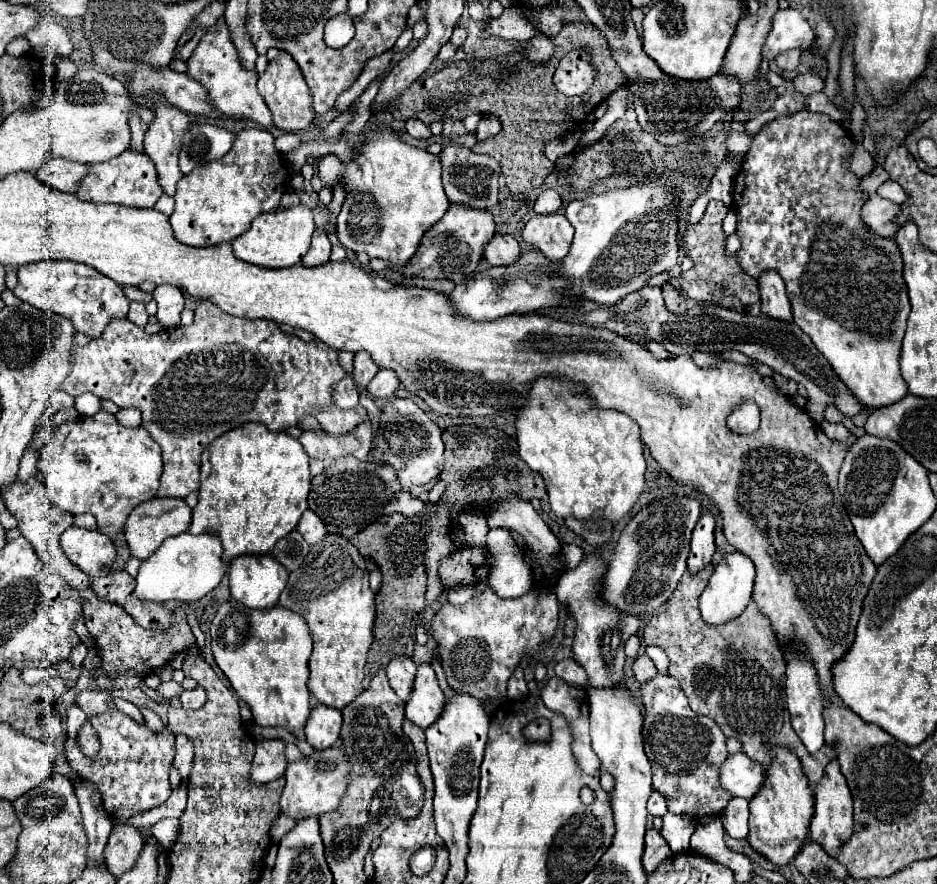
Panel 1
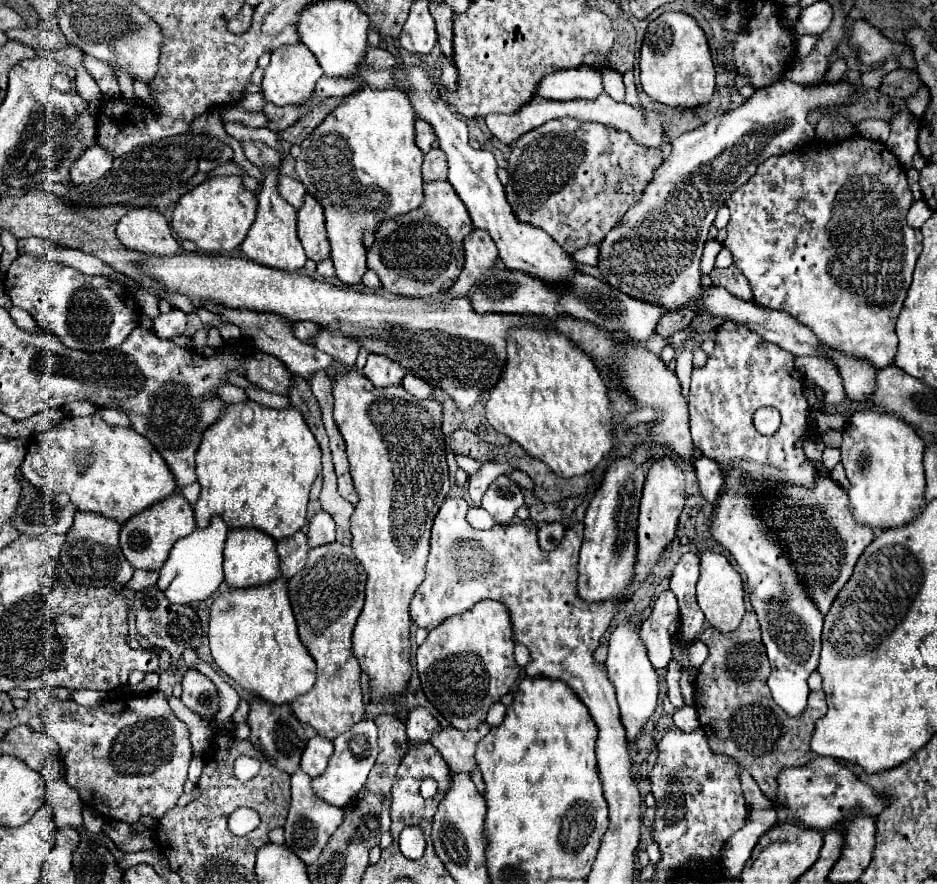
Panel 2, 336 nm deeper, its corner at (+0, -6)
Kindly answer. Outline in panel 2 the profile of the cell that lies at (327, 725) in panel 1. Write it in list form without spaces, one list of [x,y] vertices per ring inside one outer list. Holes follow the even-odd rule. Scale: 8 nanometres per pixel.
[[[316,734],[314,738],[308,740],[308,744],[302,752],[300,768],[310,776],[318,776],[326,770],[326,764],[330,760],[332,752],[334,752],[334,744],[326,736]]]

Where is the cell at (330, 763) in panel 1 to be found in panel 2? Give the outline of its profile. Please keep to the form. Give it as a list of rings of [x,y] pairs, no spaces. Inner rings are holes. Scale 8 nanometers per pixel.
[[[360,720],[348,732],[340,734],[334,740],[334,748],[336,750],[334,750],[324,774],[312,778],[312,790],[316,792],[316,796],[320,800],[342,808],[348,804],[348,800],[352,800],[352,796],[356,796],[362,790],[362,786],[366,784],[366,778],[368,778],[368,772],[376,760],[376,754],[378,754],[376,724],[372,720]]]

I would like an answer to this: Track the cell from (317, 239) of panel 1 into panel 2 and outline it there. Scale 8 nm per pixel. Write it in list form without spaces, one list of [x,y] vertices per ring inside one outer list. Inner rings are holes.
[[[306,194],[304,204],[298,210],[298,238],[308,258],[320,262],[330,256],[330,244],[326,240],[324,228],[324,212],[310,194]]]

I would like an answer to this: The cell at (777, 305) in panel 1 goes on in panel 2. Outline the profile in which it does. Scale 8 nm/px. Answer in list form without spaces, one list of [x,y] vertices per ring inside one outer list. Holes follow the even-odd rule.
[[[800,356],[796,358],[796,370],[824,390],[826,404],[838,404],[846,398],[840,372],[836,372],[832,360],[824,360],[824,356]]]

